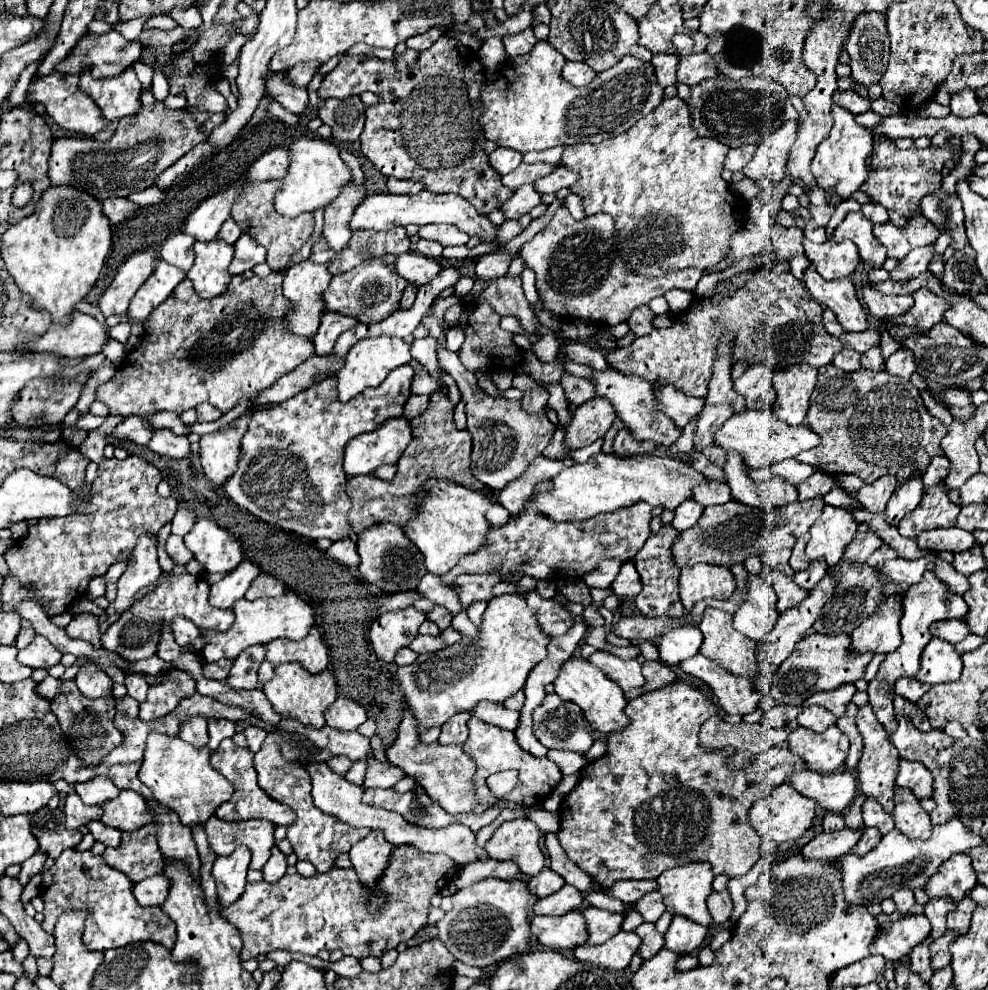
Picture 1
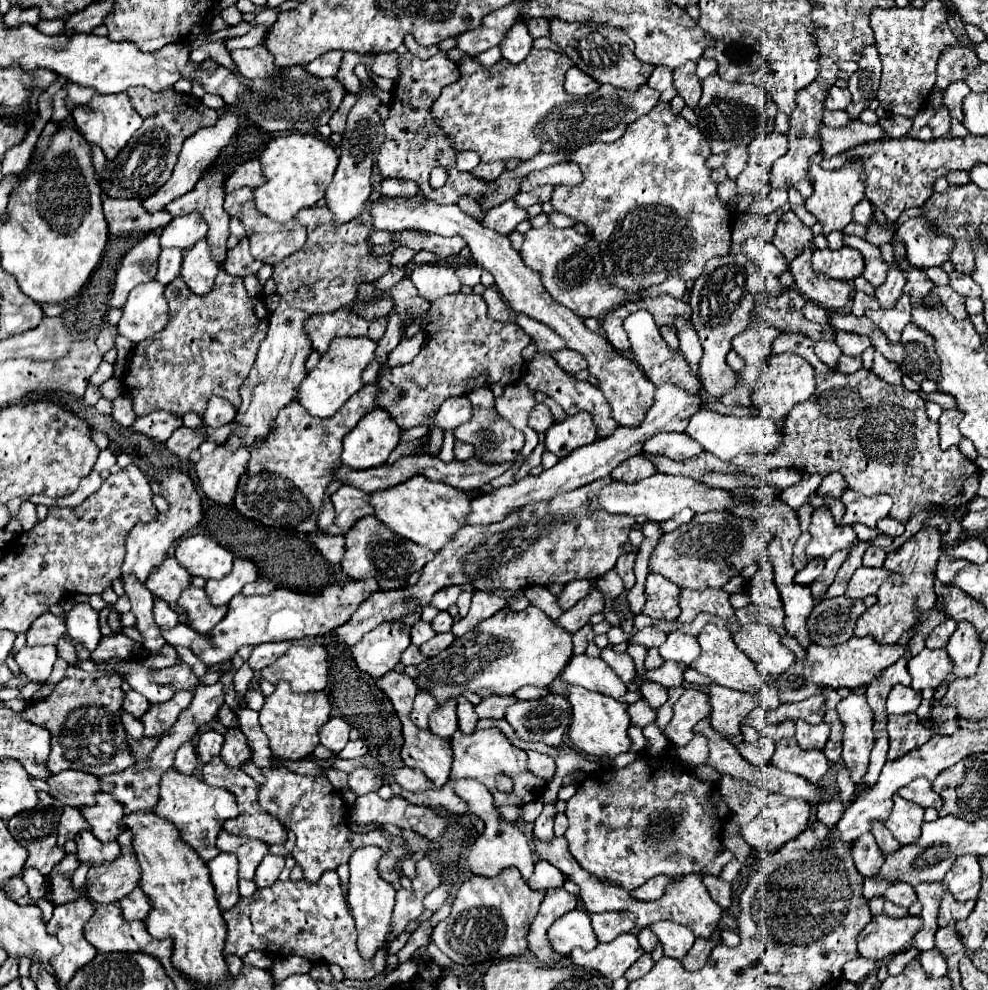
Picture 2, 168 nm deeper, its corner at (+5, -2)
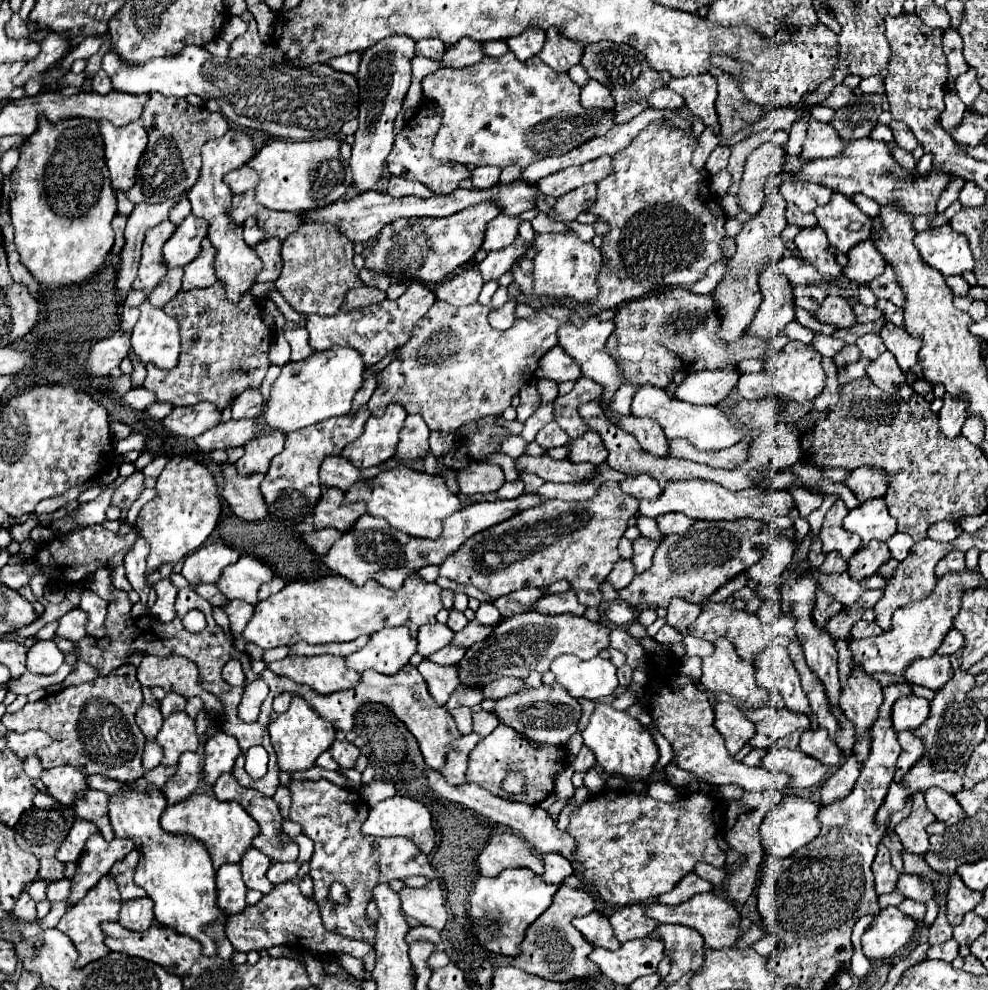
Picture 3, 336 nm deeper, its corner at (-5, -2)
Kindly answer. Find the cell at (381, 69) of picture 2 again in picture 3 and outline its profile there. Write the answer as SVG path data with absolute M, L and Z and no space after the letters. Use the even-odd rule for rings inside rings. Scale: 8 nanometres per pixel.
M506 53L500 59L484 57L476 65L466 69L438 69L436 73L424 77L422 81L424 97L442 107L442 129L434 141L434 157L458 161L462 165L494 165L494 167L528 167L530 163L550 157L564 155L574 147L582 145L590 137L606 133L616 123L612 113L586 113L578 99L578 87L572 83L568 73L554 73L540 57L530 57L528 61L518 61L514 53Z

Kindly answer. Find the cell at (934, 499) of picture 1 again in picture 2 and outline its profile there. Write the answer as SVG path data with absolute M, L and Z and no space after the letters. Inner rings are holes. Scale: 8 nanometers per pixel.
M924 527L914 537L910 537L904 545L900 545L898 549L892 549L886 557L884 567L904 573L904 581L900 585L892 585L892 581L884 581L884 589L880 589L880 593L876 593L878 603L872 605L870 609L866 609L866 613L862 613L858 617L854 635L856 637L870 635L880 645L896 645L898 639L902 637L902 633L906 633L910 629L910 625L916 623L916 617L918 617L916 611L918 609L924 611L924 609L930 609L936 605L936 593L934 593L936 575L934 573L936 573L940 555L942 555L942 537L940 537L938 527Z

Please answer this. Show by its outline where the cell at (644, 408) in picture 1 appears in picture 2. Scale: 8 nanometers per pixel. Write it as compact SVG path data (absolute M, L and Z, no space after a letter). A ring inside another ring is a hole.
M658 433L644 441L642 447L646 453L662 455L674 461L686 461L694 455L698 455L702 449L696 441L692 441L686 433Z

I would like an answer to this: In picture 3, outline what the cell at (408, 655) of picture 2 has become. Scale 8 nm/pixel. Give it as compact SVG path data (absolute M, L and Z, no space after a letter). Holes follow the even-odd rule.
M446 645L444 649L440 649L438 653L430 655L428 659L434 661L434 663L440 663L440 665L454 665L458 663L466 653L466 647L458 647L458 645Z

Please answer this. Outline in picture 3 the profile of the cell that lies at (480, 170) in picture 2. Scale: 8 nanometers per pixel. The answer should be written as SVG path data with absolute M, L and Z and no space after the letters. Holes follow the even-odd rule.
M476 167L472 171L472 185L476 189L488 189L488 187L494 187L498 183L498 177L500 177L500 169Z

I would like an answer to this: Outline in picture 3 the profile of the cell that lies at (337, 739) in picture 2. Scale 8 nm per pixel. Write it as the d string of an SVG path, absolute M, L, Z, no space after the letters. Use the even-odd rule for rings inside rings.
M334 741L334 745L330 747L330 755L332 755L332 759L334 759L342 769L354 769L360 751L358 751L358 747L352 745L352 743Z

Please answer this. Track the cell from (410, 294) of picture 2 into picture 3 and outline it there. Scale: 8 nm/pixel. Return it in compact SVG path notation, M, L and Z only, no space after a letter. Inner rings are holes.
M412 281L408 291L402 297L394 299L394 301L384 299L382 303L364 307L364 309L358 309L358 311L352 311L352 313L338 311L338 313L330 315L330 317L310 315L306 319L306 327L310 331L310 347L314 351L328 351L334 345L350 347L350 349L358 351L364 357L366 367L372 367L382 357L386 357L394 349L402 347L410 339L412 327L432 307L434 301L436 301L434 293L424 283Z

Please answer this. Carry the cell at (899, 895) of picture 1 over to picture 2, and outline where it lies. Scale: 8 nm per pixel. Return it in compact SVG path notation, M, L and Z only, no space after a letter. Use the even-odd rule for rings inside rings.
M896 883L892 887L886 889L884 897L888 901L892 901L894 905L900 905L900 907L910 907L914 901L916 901L916 891L912 885L904 885L904 883Z

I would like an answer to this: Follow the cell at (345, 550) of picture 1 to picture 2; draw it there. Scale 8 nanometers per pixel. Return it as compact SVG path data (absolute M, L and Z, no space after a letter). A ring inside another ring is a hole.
M322 535L322 537L310 537L316 549L322 553L322 557L330 563L340 563L344 557L344 537L332 537L332 535Z

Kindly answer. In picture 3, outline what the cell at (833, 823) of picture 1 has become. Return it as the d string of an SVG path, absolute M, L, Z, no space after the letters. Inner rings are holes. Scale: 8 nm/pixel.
M850 755L822 785L822 791L820 791L822 793L822 805L834 803L836 799L846 797L852 791L854 781L858 779L858 773L860 773L858 759L856 759L856 755Z

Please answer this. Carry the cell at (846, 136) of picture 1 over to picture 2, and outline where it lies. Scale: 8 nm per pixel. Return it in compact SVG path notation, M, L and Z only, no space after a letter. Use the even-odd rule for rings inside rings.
M816 153L810 159L808 173L810 173L810 179L814 185L814 193L806 199L806 209L822 223L824 235L828 235L834 229L844 229L852 221L852 209L854 209L854 205L858 205L864 199L864 187L866 185L862 179L864 169L860 167L862 165L860 157L850 157L840 169L834 169L834 171L820 167L820 163L824 159L826 159L824 153Z

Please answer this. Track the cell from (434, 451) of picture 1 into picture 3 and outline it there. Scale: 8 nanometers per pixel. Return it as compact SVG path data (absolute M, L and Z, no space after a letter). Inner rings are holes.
M324 493L314 507L312 513L312 527L314 529L324 529L324 527L334 527L338 531L346 531L354 525L354 521L366 513L366 505L354 503L354 505L338 505L330 503Z

